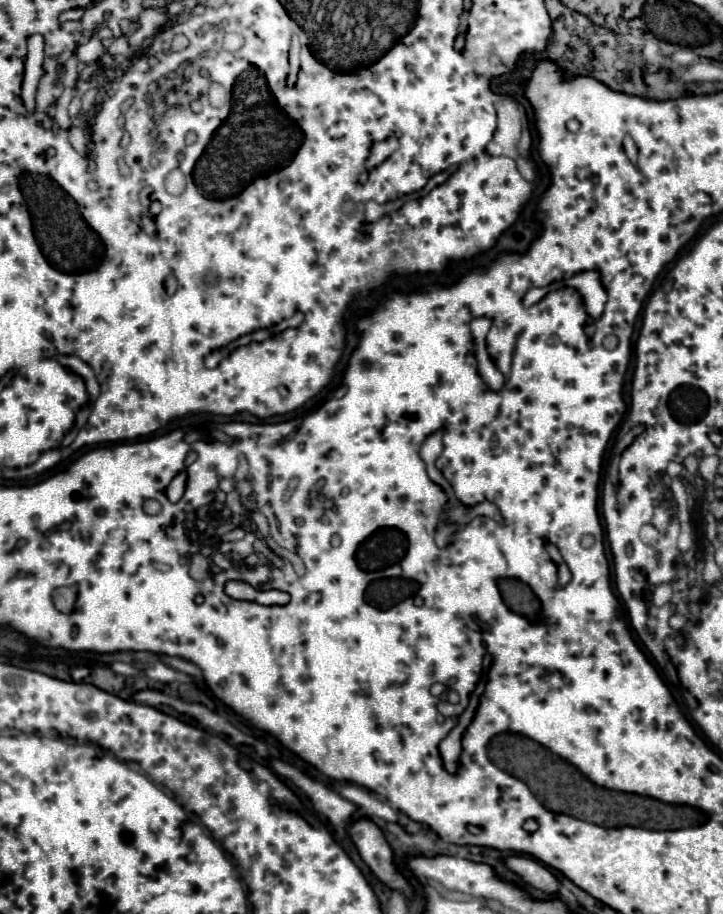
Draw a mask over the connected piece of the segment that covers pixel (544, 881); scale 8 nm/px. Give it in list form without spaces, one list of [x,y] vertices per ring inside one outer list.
[[[507,856],[505,858],[505,866],[517,874],[525,884],[549,894],[549,896],[555,896],[559,892],[559,882],[557,878],[537,860],[533,858],[527,858],[527,856]]]

